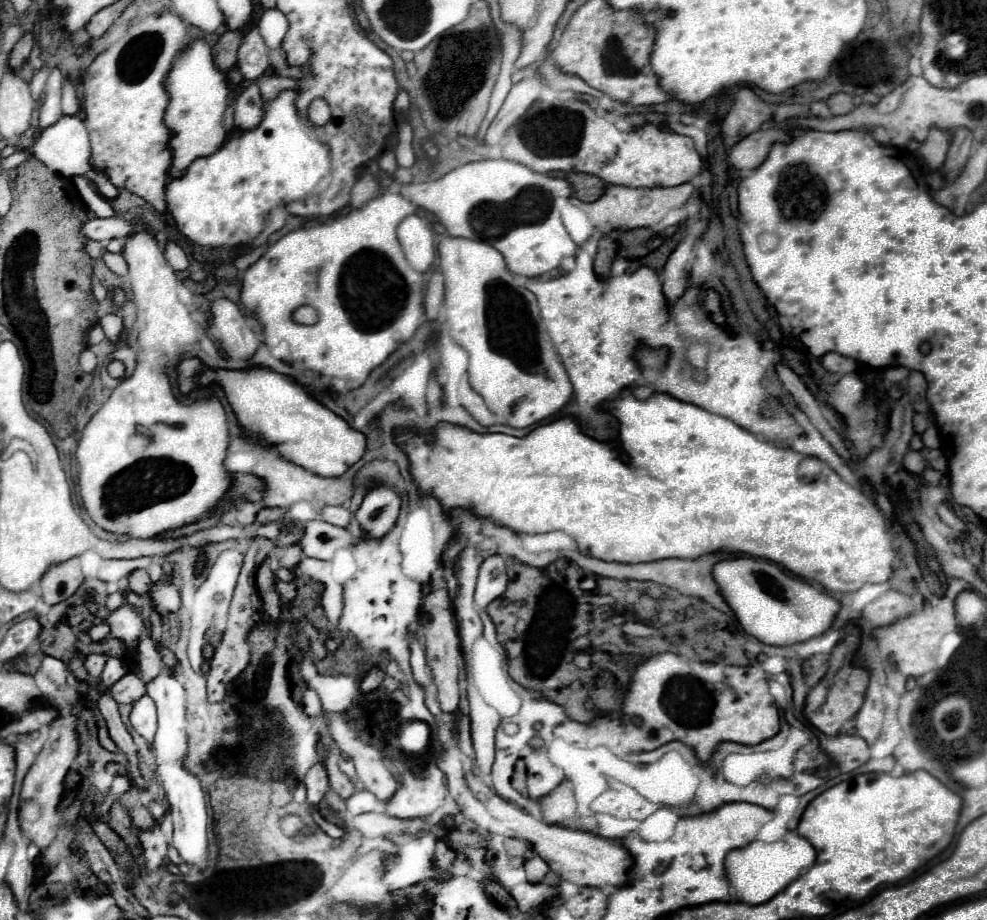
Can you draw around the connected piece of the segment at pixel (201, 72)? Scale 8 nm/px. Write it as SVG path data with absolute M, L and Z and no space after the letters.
M193 40L181 54L175 58L167 78L165 90L169 94L169 104L165 108L163 122L171 130L171 156L173 164L169 174L179 178L185 174L187 166L201 156L211 156L215 150L221 148L225 142L225 128L223 128L223 114L229 106L231 86L227 82L225 72L215 66L211 46L205 40Z

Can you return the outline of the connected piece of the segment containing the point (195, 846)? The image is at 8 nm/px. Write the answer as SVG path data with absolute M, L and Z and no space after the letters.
M163 668L163 672L157 678L147 682L147 694L157 704L159 714L159 728L155 734L155 762L157 774L161 776L163 790L169 800L169 814L173 818L173 846L189 866L203 872L209 866L207 800L201 780L185 768L189 748L185 730L185 690L173 672L169 668Z

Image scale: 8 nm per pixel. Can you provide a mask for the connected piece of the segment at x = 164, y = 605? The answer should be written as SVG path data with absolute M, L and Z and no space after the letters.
M175 574L167 580L161 580L151 590L151 604L159 610L159 614L165 618L169 612L177 612L181 606L179 588L175 584Z

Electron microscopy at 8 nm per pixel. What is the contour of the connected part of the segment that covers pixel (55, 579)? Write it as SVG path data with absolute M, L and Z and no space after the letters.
M71 558L63 564L51 566L45 572L45 576L41 578L41 590L43 590L41 598L49 606L65 602L73 594L77 594L81 584L83 584L83 572L79 566L79 558Z

